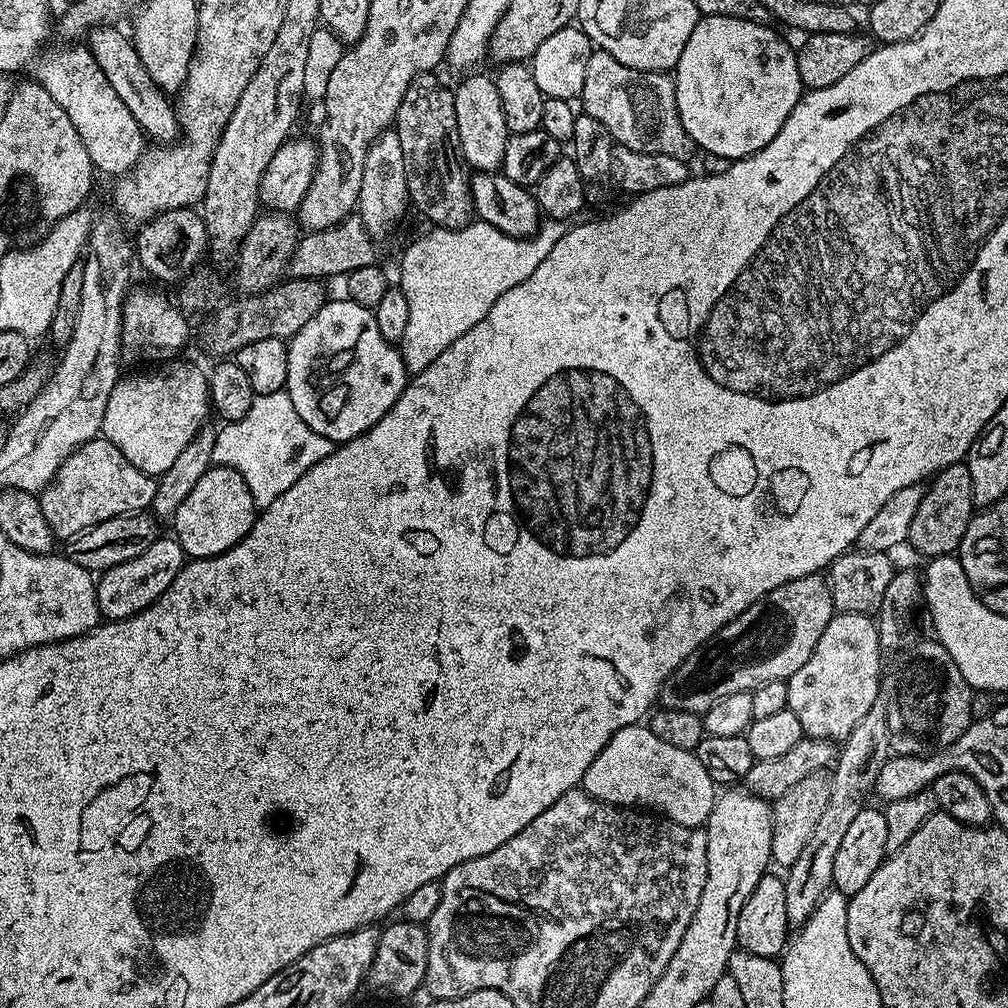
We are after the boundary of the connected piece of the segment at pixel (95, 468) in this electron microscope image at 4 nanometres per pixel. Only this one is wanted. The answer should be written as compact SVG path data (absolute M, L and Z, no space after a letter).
M97 438L86 442L78 450L74 450L58 466L54 478L49 484L45 484L39 493L42 514L46 516L46 522L50 526L53 537L57 541L71 541L80 536L88 528L93 528L96 524L106 522L115 516L127 516L129 514L140 514L151 509L152 499L156 493L157 481L151 476L147 476L138 466L134 466L124 455L118 446L114 446L110 441Z

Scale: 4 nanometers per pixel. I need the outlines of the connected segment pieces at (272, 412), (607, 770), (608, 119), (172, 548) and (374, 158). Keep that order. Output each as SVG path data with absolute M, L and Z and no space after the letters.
M281 390L257 396L250 410L246 410L246 418L219 425L214 438L212 463L237 471L245 479L257 509L262 510L270 506L278 494L286 494L286 490L290 490L290 486L294 486L310 466L322 462L322 458L333 450L332 440L310 430L310 426L302 422L298 410L294 410L294 402L290 402L287 391Z
M643 723L618 730L618 734L602 746L602 754L598 754L586 770L582 787L595 800L615 804L617 808L647 810L687 828L707 825L718 795L717 784L706 774L695 751L662 742L662 738Z
M599 50L593 51L590 62L586 62L586 82L582 82L582 94L578 98L579 103L584 103L582 108L583 115L590 118L598 118L598 122L602 122L602 126L606 126L606 130L612 135L613 141L621 148L629 148L630 150L638 150L642 154L670 154L670 158L678 158L682 161L689 159L688 155L694 152L692 139L686 134L686 130L682 126L682 118L678 114L678 102L676 101L676 81L668 72L639 72L630 66L622 66L622 62L618 62L608 52Z
M157 538L149 548L142 550L138 555L99 573L96 580L96 597L101 617L108 622L125 620L146 610L159 596L166 594L166 590L170 590L170 582L178 578L185 563L185 552L175 538Z
M394 130L383 132L366 154L366 162L362 166L362 186L360 187L360 203L358 215L373 238L381 238L387 232L392 232L400 224L400 219L410 212L408 187L406 186L406 161L402 159L402 145L398 143L398 134Z

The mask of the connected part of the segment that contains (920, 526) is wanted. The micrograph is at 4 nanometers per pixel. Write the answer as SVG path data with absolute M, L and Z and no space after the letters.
M967 463L951 464L948 468L940 469L925 487L922 506L918 506L914 514L914 522L910 522L907 543L913 544L924 558L955 553L973 515L972 483Z

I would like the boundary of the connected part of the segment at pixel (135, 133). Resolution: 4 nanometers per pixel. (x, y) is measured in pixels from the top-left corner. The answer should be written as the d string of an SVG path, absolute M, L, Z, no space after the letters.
M64 46L57 52L48 52L36 64L35 79L44 87L46 94L66 110L66 118L74 122L74 130L82 138L90 154L90 162L97 173L105 172L111 178L127 176L146 151L144 132L134 122L134 114L126 110L122 98L114 94L114 86L102 74L86 46Z

